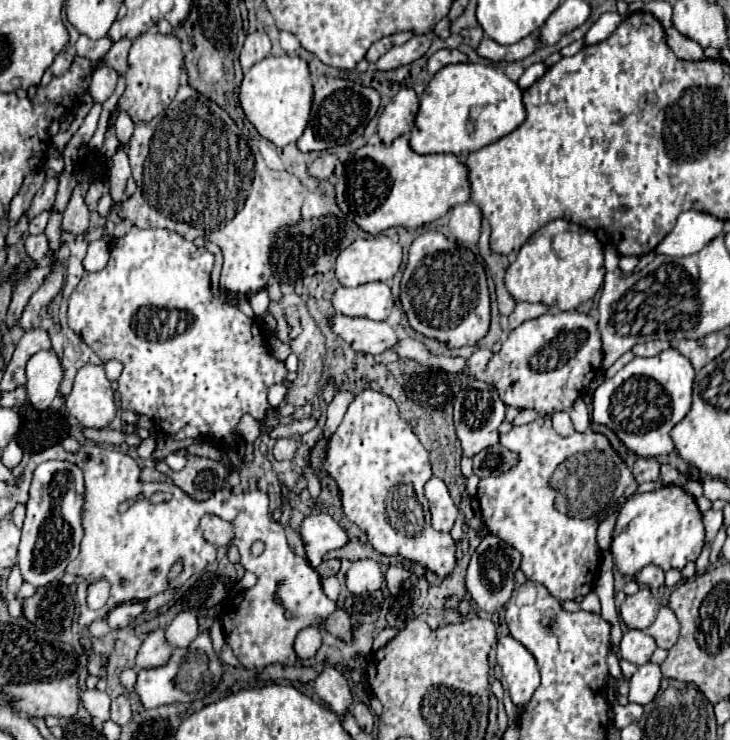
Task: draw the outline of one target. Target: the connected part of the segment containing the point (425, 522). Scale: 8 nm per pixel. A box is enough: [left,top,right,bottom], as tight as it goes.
[324,390,456,578]

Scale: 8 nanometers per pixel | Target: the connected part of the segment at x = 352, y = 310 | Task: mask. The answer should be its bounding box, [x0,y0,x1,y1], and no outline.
[332,282,394,320]

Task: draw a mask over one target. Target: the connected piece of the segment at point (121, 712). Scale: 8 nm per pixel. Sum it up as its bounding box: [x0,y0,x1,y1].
[112,694,132,724]

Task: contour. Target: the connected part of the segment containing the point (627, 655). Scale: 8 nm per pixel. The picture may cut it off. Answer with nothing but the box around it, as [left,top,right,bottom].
[620,630,656,666]

